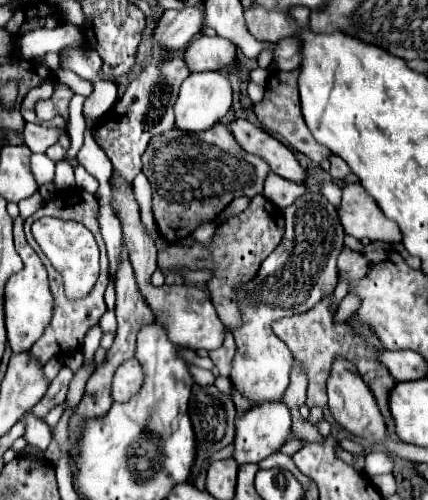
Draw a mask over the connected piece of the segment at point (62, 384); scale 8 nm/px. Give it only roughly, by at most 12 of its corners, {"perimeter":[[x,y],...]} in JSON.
{"perimeter":[[60,369],[46,395],[32,407],[42,417],[56,405],[64,403],[74,373]]}

